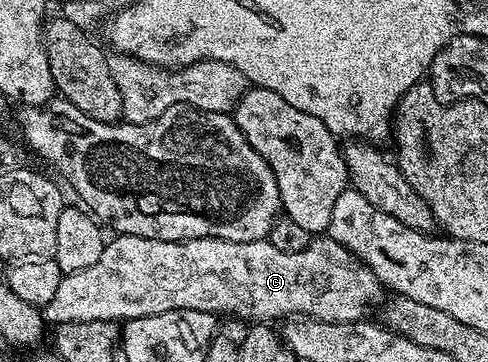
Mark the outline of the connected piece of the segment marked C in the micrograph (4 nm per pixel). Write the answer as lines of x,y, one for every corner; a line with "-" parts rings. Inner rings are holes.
117,235
110,238
100,254
99,260
87,269
77,270
73,274
64,275
59,283
58,292
43,309
43,317
46,322
56,325
67,321
95,321
111,320
119,323
139,317
149,317
160,313
175,312
179,309
195,309
196,312
211,312
214,315
240,318
250,322
272,322
273,319
286,317
312,317
324,323
355,323
366,318
372,303
382,302
383,288
381,282
371,273
371,269
355,253
351,253
339,241
328,237
310,238
305,251
299,253
280,252
275,245
271,245
268,239
257,239
255,242
231,242
217,238
193,238
184,239
183,242
159,241
157,238
135,237
134,235

